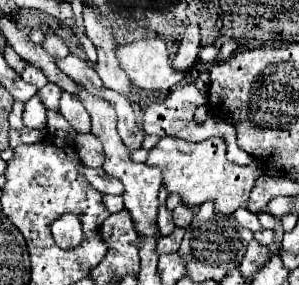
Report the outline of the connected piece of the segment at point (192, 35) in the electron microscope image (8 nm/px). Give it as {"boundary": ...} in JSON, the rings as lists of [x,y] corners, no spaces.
{"boundary":[[[190,24],[180,40],[180,48],[172,60],[172,66],[178,70],[192,70],[198,62],[198,50],[200,50],[200,32],[198,24]]]}

